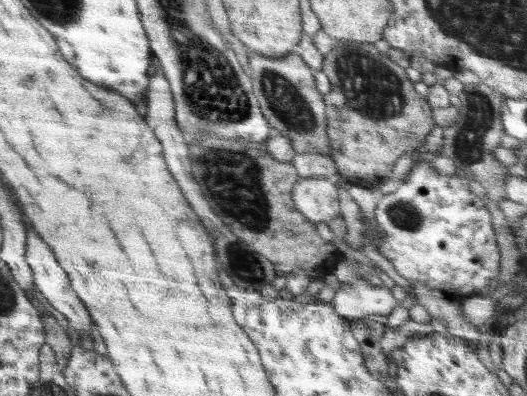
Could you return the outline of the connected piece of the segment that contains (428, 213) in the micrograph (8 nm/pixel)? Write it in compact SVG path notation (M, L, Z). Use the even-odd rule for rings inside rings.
M416 162L395 192L381 196L373 219L378 251L393 264L397 274L410 282L423 282L458 301L490 290L498 278L501 260L492 216L483 198L469 190L470 182L462 174L440 174L430 162Z

